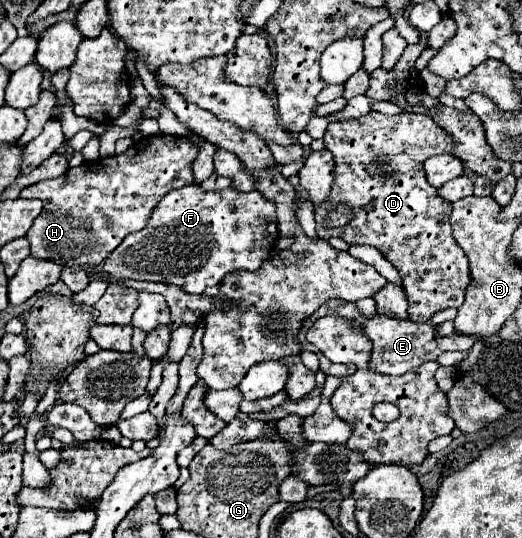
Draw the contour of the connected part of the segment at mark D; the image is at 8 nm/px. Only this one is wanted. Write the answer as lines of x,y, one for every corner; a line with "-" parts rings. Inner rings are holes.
369,112
361,118
329,122
327,132
323,136
325,148
331,150
335,158
335,182
329,200
325,200
319,208
315,208
315,222
319,238
329,240
331,236
343,238
347,244
367,244
381,250
381,254
399,270
405,286
405,294
409,300
409,320
413,322
427,322
437,310
443,308
459,308
465,298
465,290
471,284
471,272
467,256
463,254
461,246
457,246
451,224
449,224
449,210
451,204
437,194
437,190
425,180
423,162
435,154
453,152
457,142
435,126
433,118
427,114
399,114
387,116
381,112
-
347,204
353,212
353,220
345,226
329,228
327,214
339,206

